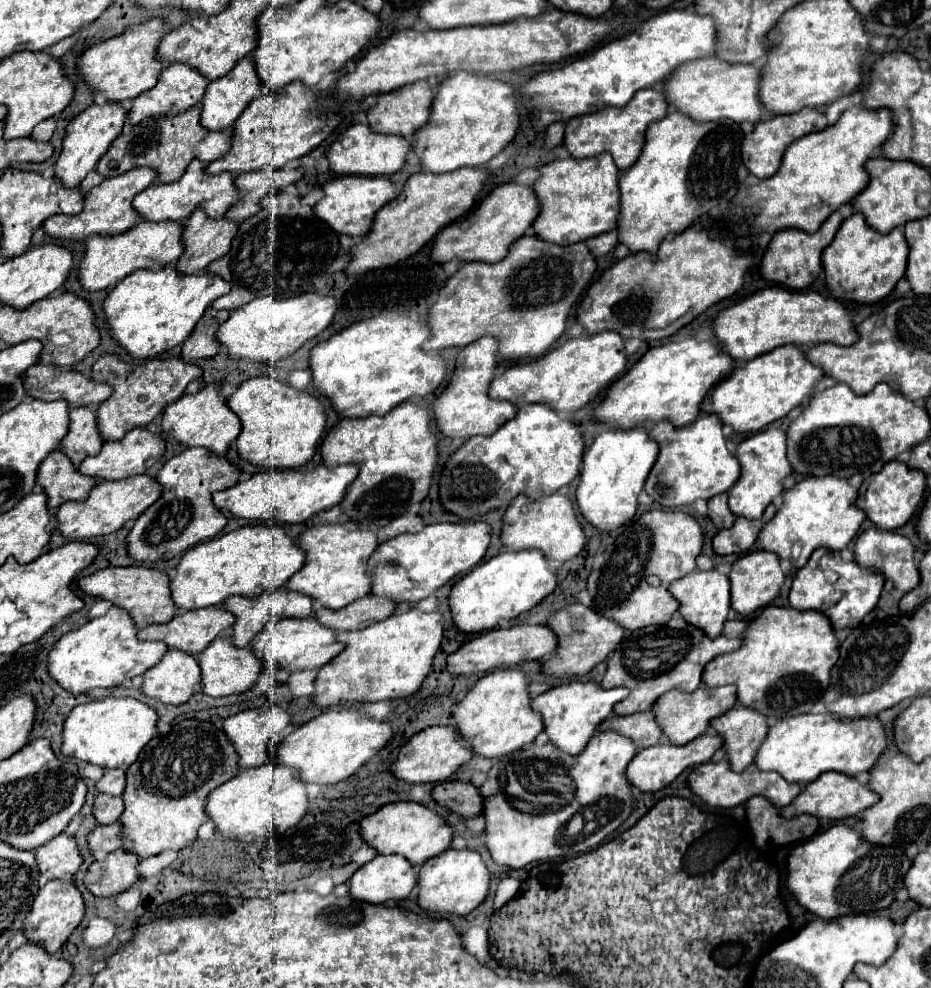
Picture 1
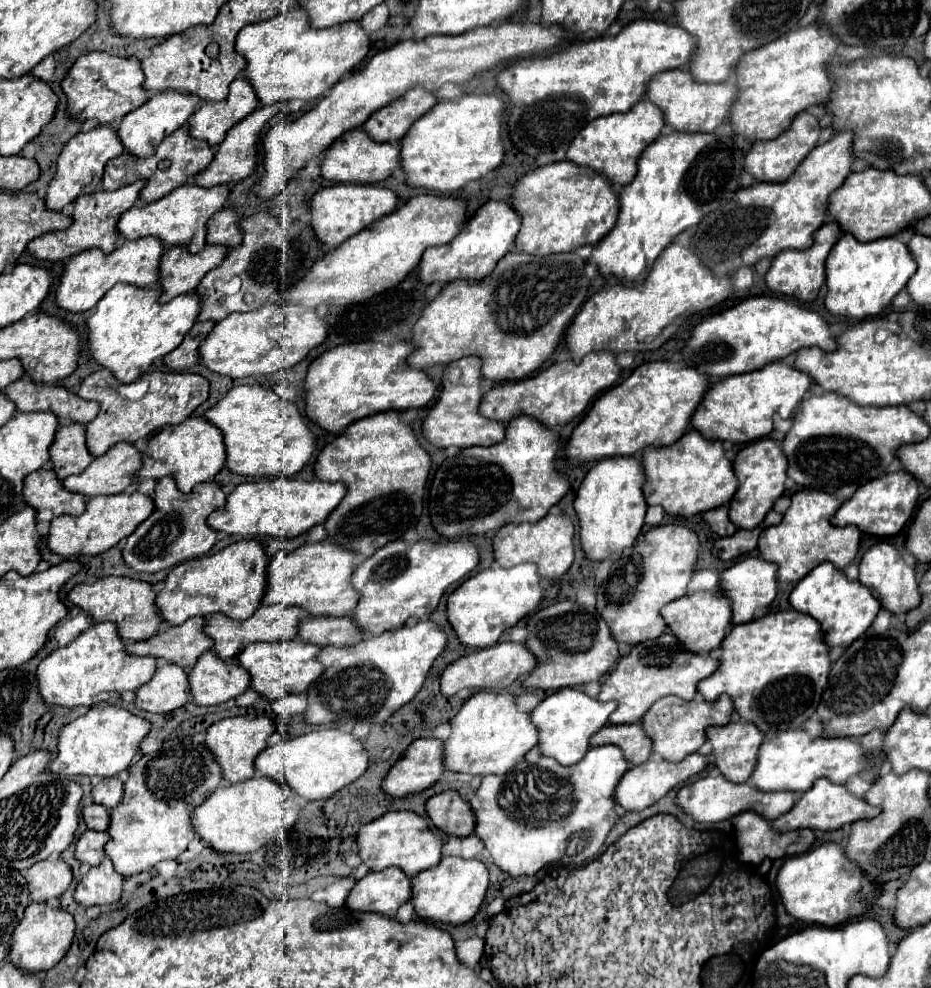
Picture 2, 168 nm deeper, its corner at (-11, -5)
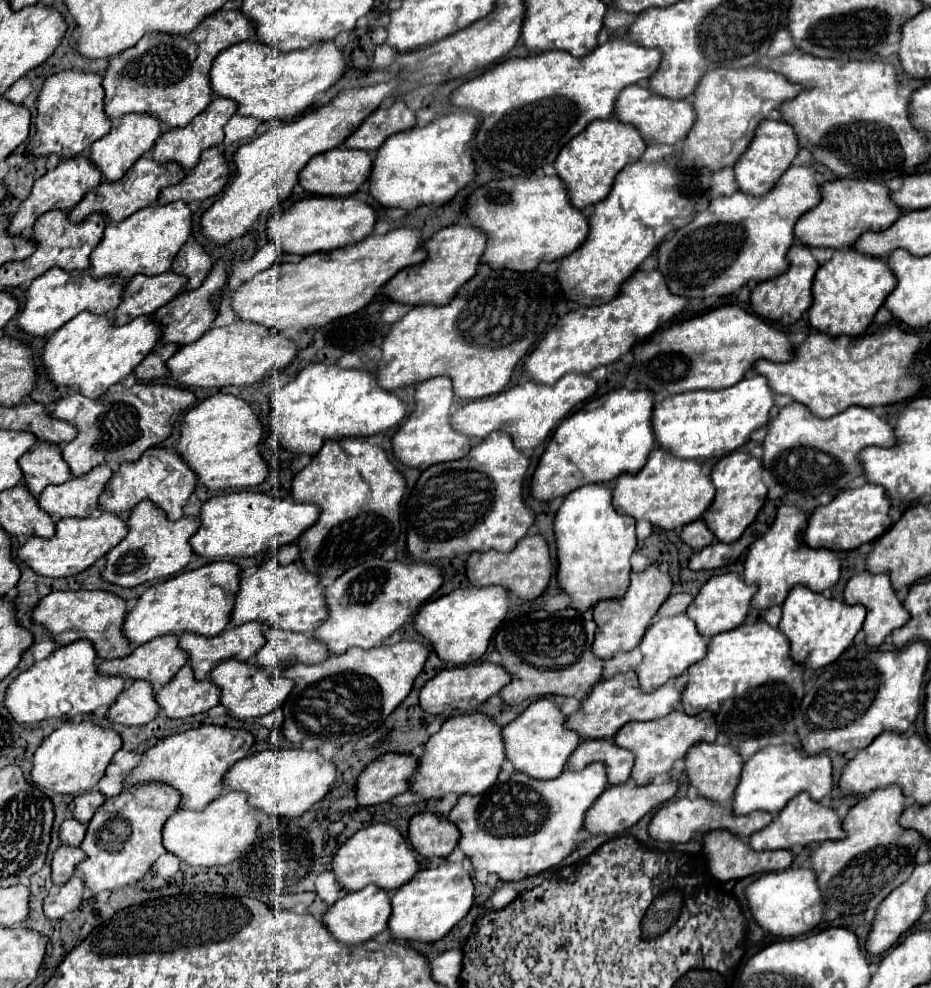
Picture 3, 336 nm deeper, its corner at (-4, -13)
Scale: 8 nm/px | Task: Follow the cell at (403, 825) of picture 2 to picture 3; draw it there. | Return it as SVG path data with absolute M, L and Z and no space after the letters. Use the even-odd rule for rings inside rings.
M372 824L368 828L358 830L352 838L348 838L332 858L330 872L336 876L336 882L342 890L354 892L368 884L382 886L382 890L394 892L402 884L406 884L420 870L414 850L408 848L404 836L390 824Z

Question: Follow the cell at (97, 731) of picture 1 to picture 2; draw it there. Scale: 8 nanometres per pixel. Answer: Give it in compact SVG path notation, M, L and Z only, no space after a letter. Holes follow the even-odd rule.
M93 706L85 716L79 716L61 730L57 744L59 754L57 758L51 760L49 768L55 774L67 774L67 776L111 778L131 766L149 730L151 724L145 718L131 714L121 706L105 706L105 708Z

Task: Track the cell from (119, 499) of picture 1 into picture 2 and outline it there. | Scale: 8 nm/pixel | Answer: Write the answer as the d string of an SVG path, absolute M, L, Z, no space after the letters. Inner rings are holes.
M139 490L131 494L111 494L109 498L89 498L87 510L81 516L59 516L51 522L51 532L47 538L47 544L51 552L61 556L73 556L73 554L101 554L109 548L113 548L119 540L127 538L149 514L153 512L153 498L147 494L141 494Z

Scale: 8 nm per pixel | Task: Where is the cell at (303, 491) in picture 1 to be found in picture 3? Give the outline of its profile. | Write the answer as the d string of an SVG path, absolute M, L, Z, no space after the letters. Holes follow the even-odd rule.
M232 492L206 500L200 508L200 528L190 538L194 554L208 560L224 556L256 556L264 550L276 550L284 544L292 544L308 530L320 516L318 506L296 504L294 500L276 500L260 492Z

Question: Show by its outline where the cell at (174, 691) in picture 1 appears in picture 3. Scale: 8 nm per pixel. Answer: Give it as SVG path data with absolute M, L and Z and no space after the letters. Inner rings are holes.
M134 680L130 686L118 694L116 702L108 708L106 718L112 724L126 724L126 726L142 726L154 720L158 714L158 706L154 700L154 692L148 682Z

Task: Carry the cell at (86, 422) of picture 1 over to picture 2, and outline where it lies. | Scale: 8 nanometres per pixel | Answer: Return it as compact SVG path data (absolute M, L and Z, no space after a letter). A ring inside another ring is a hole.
M79 422L63 424L51 446L51 462L57 476L63 480L71 474L79 474L91 460L93 456L87 448L87 426L81 426Z

